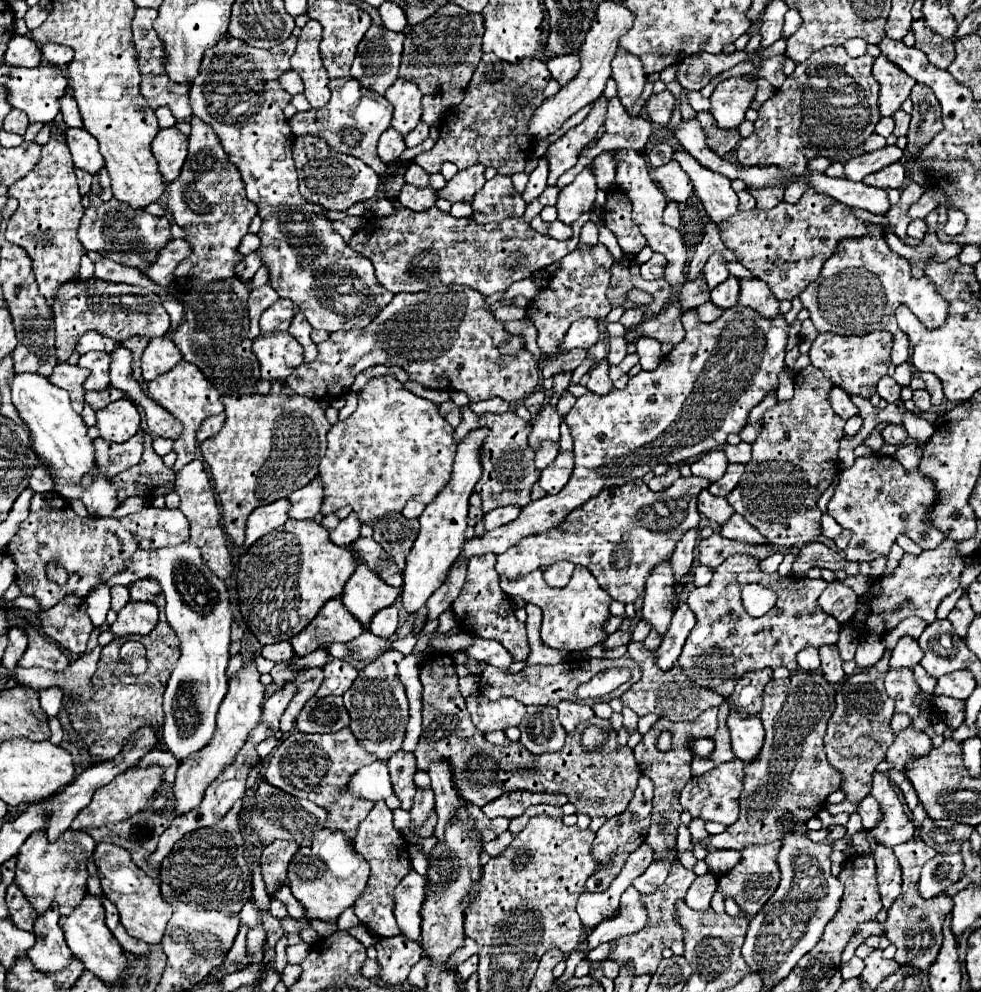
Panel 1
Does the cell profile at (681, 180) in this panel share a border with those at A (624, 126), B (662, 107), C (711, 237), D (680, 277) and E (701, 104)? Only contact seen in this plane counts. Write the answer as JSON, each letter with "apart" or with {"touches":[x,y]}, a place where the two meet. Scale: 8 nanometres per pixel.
{"A":"apart","B":"apart","C":"apart","D":{"touches":[658,186]},"E":"apart"}

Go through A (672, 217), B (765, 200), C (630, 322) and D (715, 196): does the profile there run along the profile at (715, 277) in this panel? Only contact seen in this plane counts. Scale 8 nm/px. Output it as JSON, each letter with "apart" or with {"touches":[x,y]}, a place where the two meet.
{"A":"apart","B":"apart","C":"apart","D":"apart"}

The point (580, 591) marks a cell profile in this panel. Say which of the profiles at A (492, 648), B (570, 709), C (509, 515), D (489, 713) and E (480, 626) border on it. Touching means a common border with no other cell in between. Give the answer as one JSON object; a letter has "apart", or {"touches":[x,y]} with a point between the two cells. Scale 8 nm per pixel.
{"A":"apart","B":"apart","C":"apart","D":"apart","E":{"touches":[504,590]}}

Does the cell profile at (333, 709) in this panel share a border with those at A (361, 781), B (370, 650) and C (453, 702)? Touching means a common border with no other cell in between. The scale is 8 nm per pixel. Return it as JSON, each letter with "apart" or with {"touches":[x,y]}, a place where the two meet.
{"A":"apart","B":"apart","C":"apart"}

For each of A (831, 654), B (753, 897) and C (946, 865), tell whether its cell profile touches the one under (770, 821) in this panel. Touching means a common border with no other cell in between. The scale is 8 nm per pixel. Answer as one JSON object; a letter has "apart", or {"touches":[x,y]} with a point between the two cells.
{"A":{"touches":[825,678]},"B":{"touches":[759,844]},"C":"apart"}

